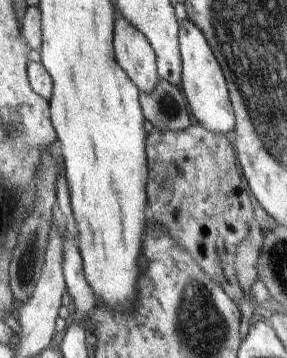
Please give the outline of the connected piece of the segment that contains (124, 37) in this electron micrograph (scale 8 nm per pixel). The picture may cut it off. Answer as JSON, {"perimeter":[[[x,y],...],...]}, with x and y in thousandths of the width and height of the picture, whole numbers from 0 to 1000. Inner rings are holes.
{"perimeter":[[[415,50],[394,67],[394,145],[401,173],[443,218],[477,240],[477,251],[526,263],[554,229],[540,145],[505,101],[443,56]]]}

